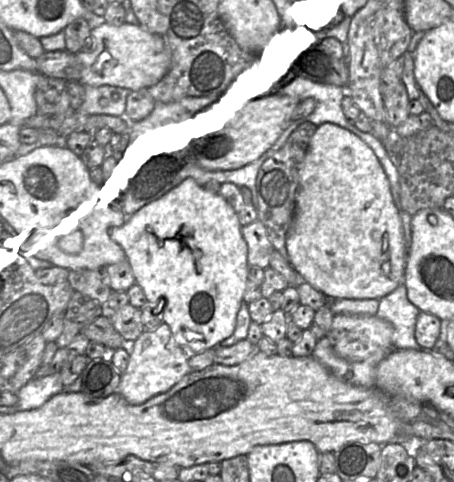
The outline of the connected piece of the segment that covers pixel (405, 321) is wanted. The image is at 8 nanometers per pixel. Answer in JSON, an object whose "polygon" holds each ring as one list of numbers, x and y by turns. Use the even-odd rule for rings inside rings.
{"polygon":[[404,283,379,299,375,315,393,325,393,349,421,349,415,339,419,312,420,310,409,301]]}

